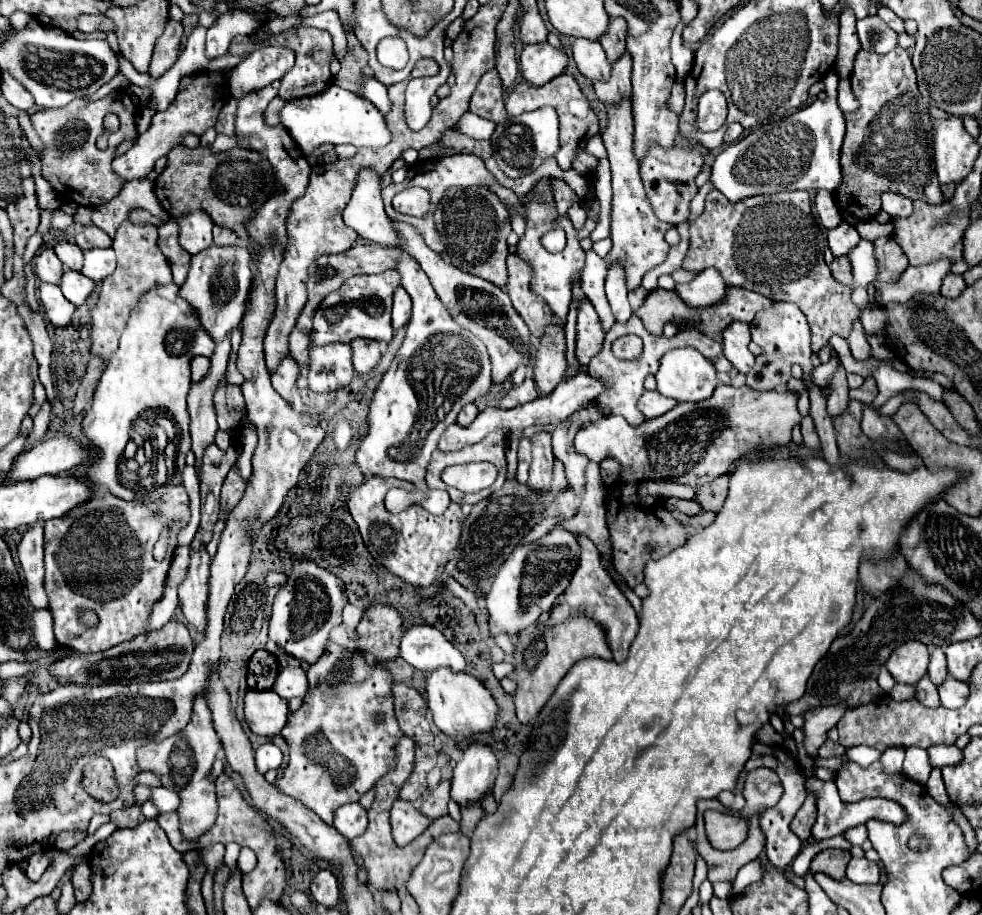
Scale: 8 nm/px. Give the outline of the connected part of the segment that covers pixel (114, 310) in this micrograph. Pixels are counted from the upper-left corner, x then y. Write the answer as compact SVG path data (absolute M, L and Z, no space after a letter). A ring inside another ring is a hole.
M126 218L120 224L120 228L114 236L114 244L112 244L116 258L118 258L118 266L116 266L114 274L110 274L102 280L102 290L100 290L98 302L92 310L92 328L90 328L90 338L92 338L90 354L92 356L102 356L108 360L110 354L118 348L120 334L122 334L122 330L128 322L128 316L130 316L134 304L138 302L140 294L144 294L154 284L172 282L170 264L164 258L164 254L158 250L156 238L158 238L158 228L154 224L132 224L130 218Z

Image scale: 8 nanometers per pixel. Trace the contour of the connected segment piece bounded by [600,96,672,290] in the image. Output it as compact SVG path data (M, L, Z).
M624 96L618 104L608 106L608 122L606 128L602 128L602 140L608 150L608 160L612 168L612 250L604 258L608 268L614 264L622 264L626 270L626 286L628 290L634 290L640 286L642 276L652 270L654 266L662 264L668 254L668 242L664 240L666 230L672 228L672 224L660 222L650 202L646 200L642 180L638 174L638 158L634 156L634 116L632 116L632 98Z

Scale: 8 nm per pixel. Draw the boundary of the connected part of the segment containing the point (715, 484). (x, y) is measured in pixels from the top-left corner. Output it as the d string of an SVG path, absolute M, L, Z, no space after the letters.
M722 474L722 476L718 476L716 480L712 480L708 484L694 486L694 492L696 492L698 504L704 510L718 512L722 508L724 500L726 500L726 494L728 494L728 476Z

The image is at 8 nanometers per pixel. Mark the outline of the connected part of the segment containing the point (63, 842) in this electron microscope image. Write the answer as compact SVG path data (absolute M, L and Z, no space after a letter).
M62 832L58 836L58 842L56 842L56 848L58 850L68 850L72 846L76 846L78 842L82 842L86 838L86 832Z

